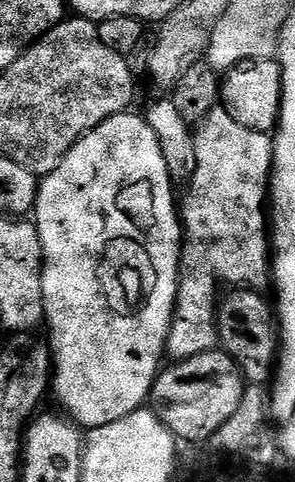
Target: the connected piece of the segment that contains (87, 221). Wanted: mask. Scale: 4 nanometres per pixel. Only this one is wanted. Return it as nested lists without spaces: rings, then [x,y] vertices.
[[[126,112],[115,114],[103,120],[91,132],[84,134],[72,148],[61,158],[61,163],[50,174],[40,179],[35,207],[35,221],[39,240],[43,244],[43,304],[45,305],[45,322],[49,326],[53,369],[51,390],[61,401],[60,409],[78,427],[92,428],[102,422],[121,420],[123,416],[133,414],[142,409],[150,401],[153,382],[162,369],[161,354],[166,353],[165,341],[169,338],[169,329],[173,323],[173,310],[177,307],[177,284],[181,268],[181,248],[183,231],[179,217],[179,202],[173,199],[175,183],[168,174],[167,163],[163,158],[163,150],[159,137],[152,131],[151,126],[140,113]]]

